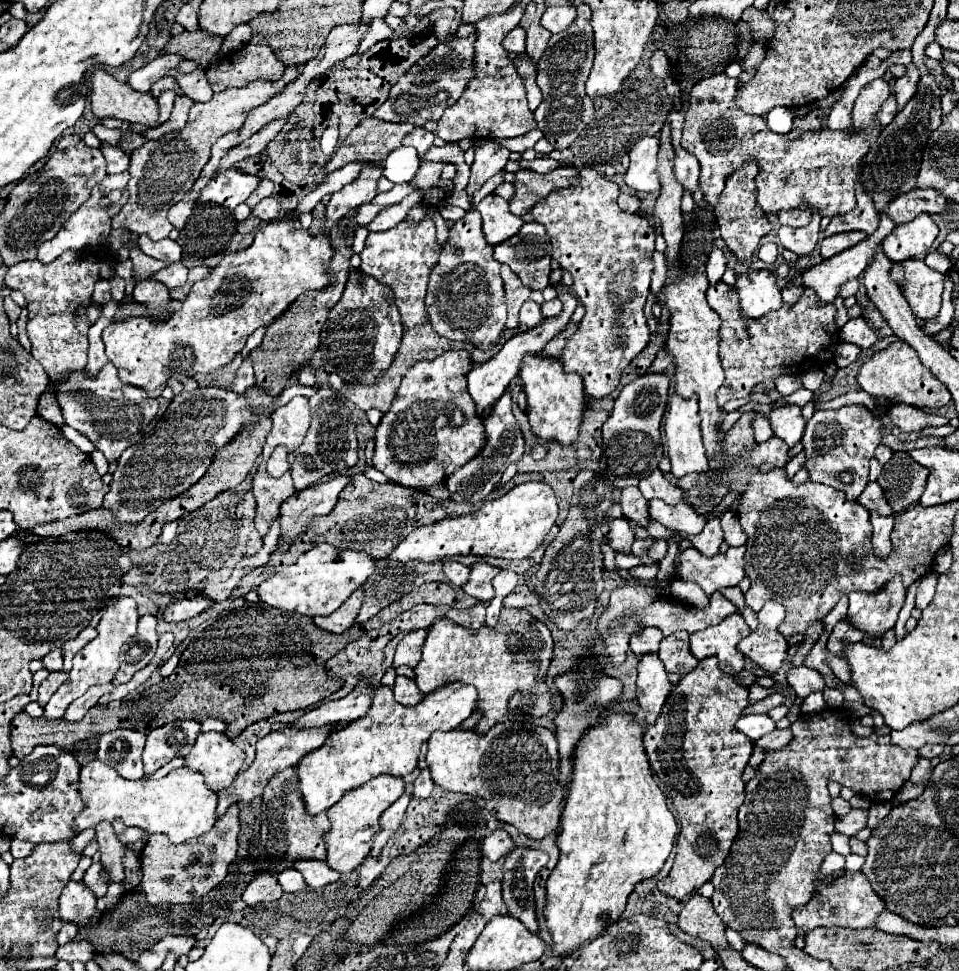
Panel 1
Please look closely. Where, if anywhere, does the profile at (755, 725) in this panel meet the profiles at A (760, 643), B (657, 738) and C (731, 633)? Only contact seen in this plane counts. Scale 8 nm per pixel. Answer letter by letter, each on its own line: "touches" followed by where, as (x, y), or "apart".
A: apart
B: touches (741, 731)
C: apart

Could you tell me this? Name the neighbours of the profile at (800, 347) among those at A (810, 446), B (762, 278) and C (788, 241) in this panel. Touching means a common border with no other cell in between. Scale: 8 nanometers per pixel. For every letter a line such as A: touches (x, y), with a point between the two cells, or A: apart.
A: apart
B: touches (745, 315)
C: apart

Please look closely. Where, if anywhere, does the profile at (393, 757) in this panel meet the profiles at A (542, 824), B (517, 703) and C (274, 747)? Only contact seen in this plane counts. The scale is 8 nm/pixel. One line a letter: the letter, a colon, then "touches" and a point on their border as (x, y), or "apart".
A: touches (442, 730)
B: touches (461, 682)
C: touches (316, 748)

